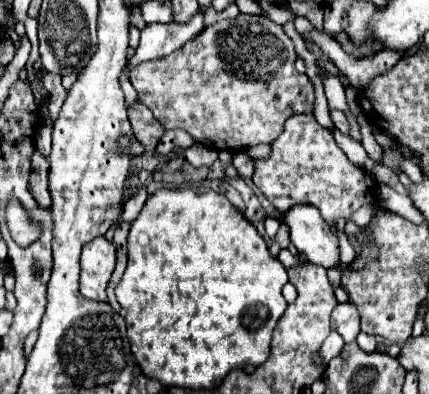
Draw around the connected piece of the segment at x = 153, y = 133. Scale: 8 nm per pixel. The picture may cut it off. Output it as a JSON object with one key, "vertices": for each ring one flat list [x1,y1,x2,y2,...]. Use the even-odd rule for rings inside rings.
{"vertices":[[136,102,128,108,128,118,136,140,146,148,146,152,154,152,158,140,164,134,162,124,152,116,152,112,146,106,142,106,142,102]]}

